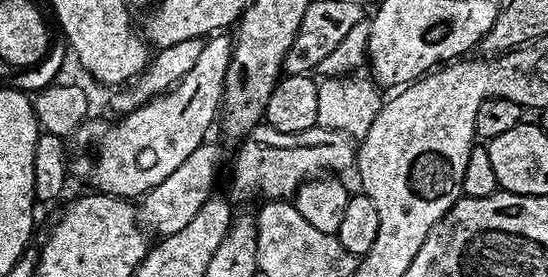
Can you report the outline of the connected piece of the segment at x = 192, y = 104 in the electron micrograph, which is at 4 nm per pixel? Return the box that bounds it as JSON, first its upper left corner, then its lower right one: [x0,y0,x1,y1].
[67,34,232,198]

